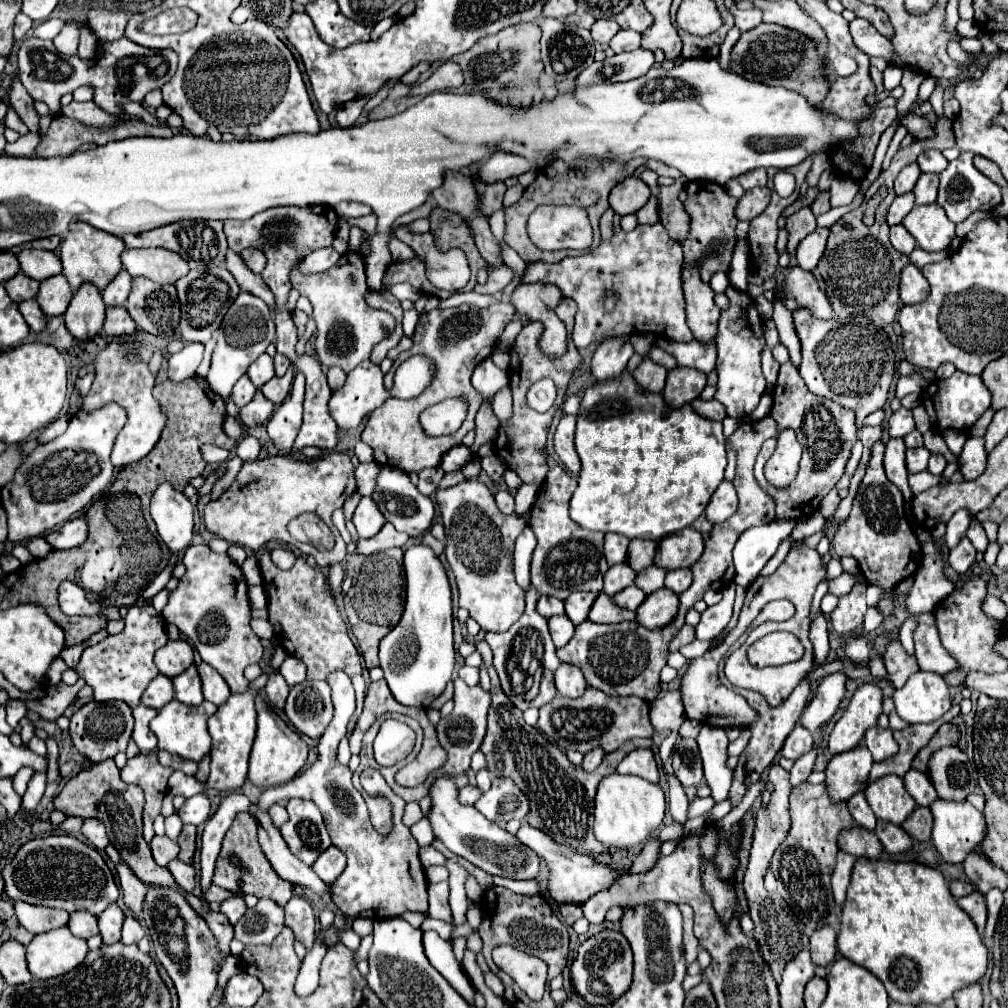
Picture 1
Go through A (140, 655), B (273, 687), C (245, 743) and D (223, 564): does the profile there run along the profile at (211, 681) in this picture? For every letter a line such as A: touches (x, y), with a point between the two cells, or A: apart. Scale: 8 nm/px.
A: apart
B: apart
C: touches (226, 701)
D: touches (219, 675)

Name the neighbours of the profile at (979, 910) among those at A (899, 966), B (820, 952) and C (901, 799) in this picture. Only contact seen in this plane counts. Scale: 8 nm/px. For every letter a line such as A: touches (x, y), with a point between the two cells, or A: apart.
A: touches (969, 916)
B: apart
C: apart

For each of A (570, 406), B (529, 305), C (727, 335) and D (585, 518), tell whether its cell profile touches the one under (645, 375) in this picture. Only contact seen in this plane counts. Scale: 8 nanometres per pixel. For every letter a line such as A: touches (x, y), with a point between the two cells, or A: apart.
A: apart
B: apart
C: apart
D: touches (642, 387)

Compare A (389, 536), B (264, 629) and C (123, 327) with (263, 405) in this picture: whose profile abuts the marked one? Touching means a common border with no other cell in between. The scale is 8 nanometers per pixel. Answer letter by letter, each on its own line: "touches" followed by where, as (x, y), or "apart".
A: apart
B: apart
C: apart

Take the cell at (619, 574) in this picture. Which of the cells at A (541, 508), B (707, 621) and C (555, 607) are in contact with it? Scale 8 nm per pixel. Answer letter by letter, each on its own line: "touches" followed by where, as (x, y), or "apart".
A: touches (602, 578)
B: apart
C: apart

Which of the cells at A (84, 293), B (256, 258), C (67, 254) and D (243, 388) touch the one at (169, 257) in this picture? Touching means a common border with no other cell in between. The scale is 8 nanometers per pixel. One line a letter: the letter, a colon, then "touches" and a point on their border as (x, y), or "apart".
A: apart
B: apart
C: touches (121, 258)
D: apart

